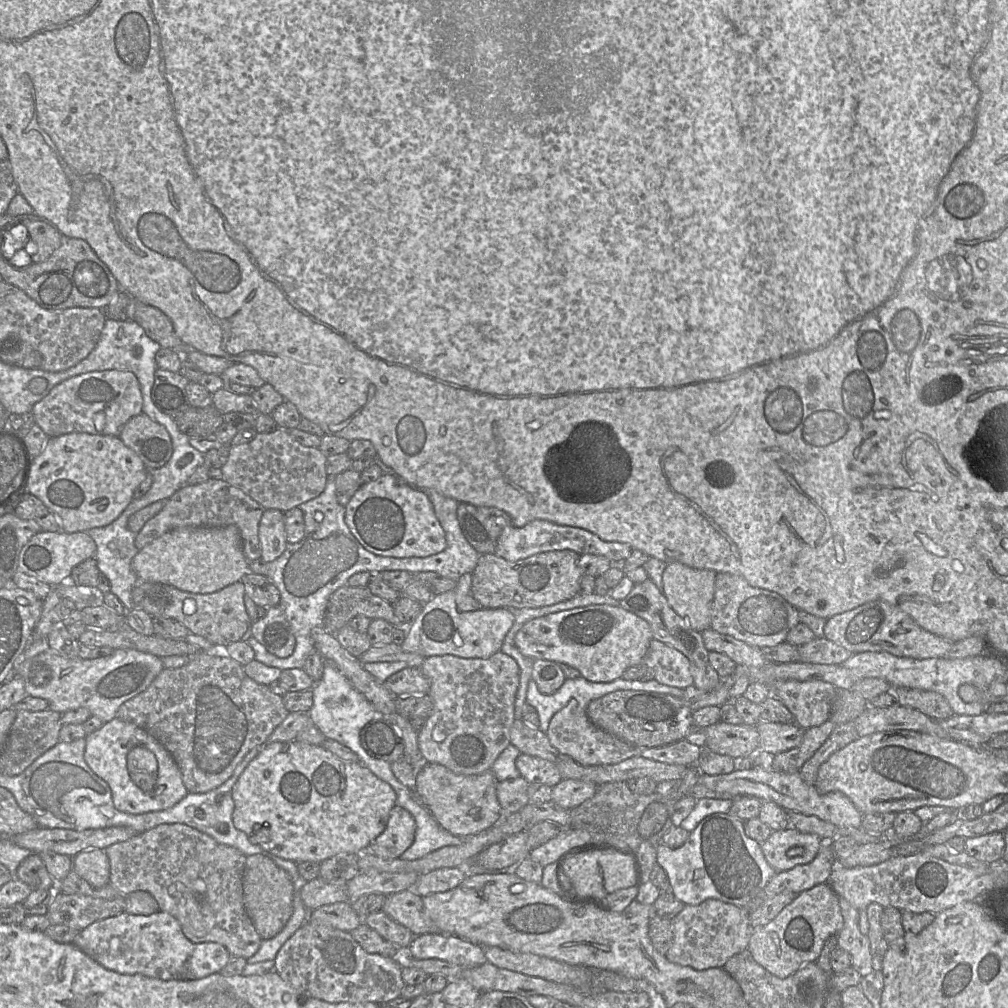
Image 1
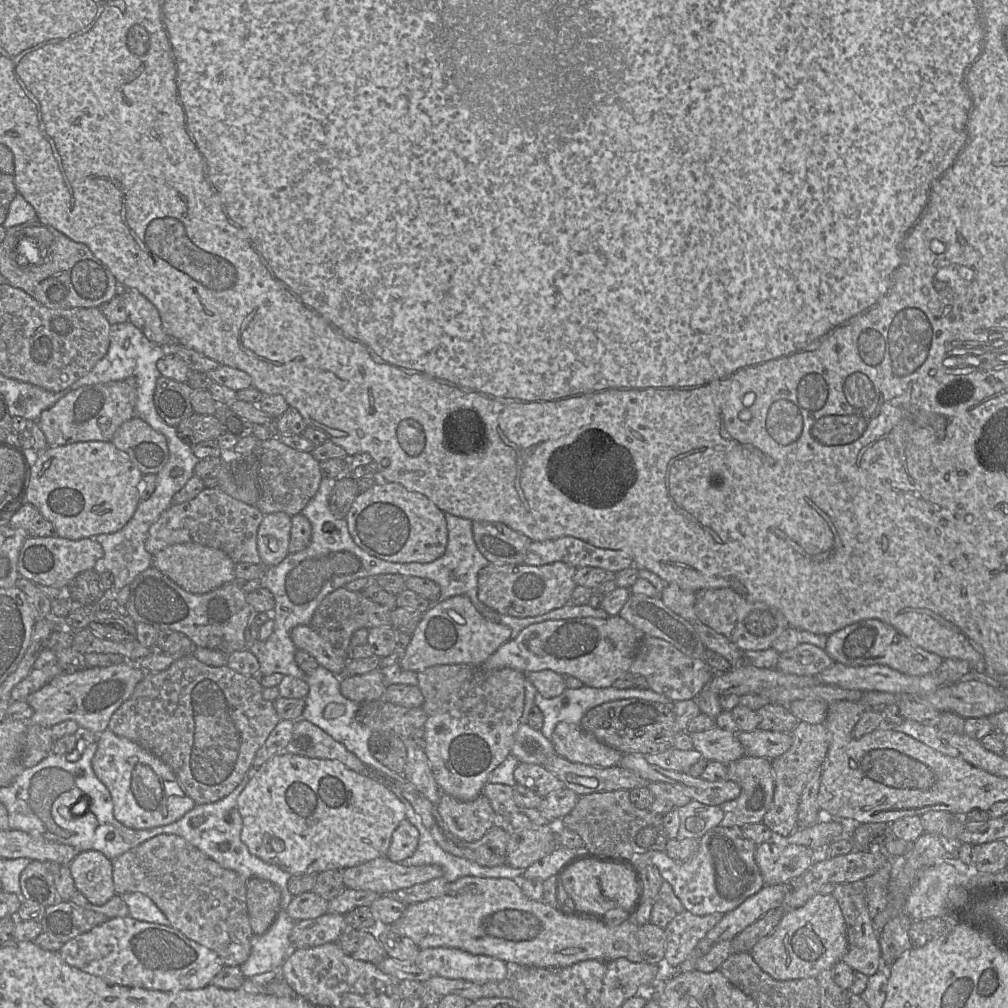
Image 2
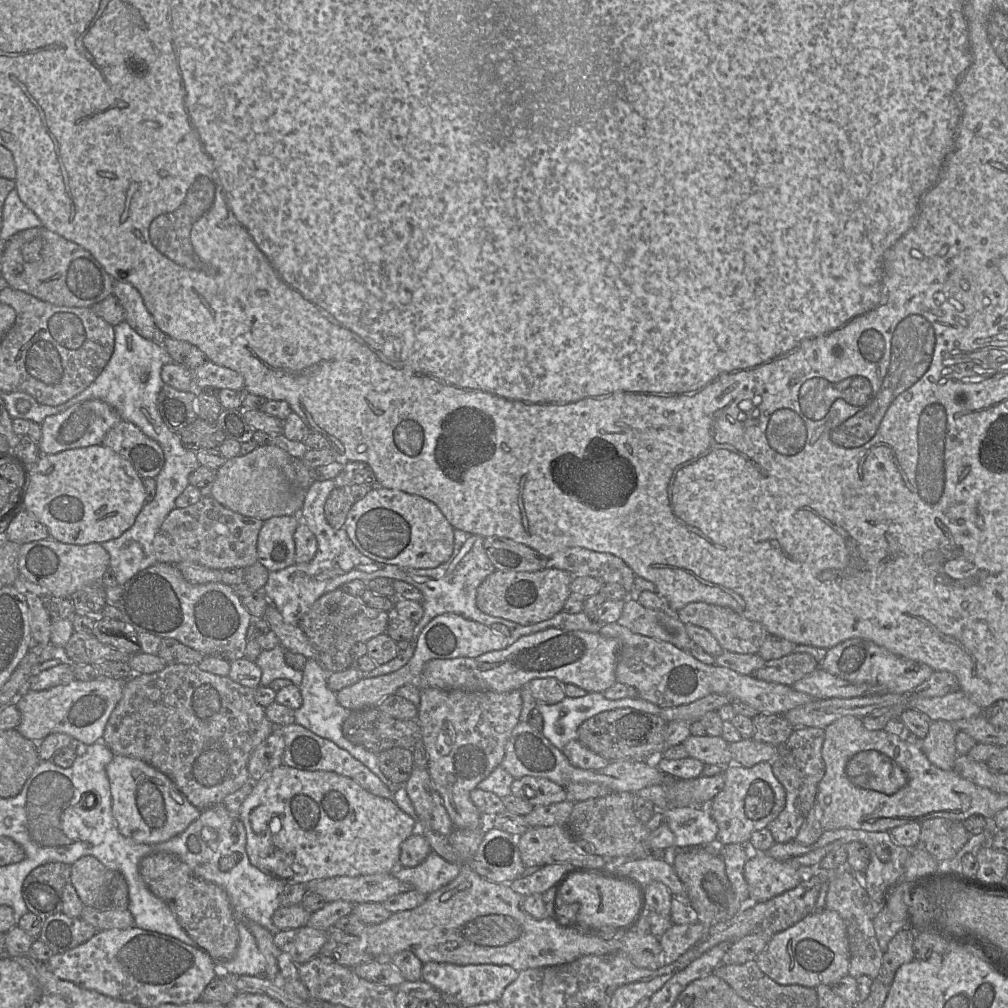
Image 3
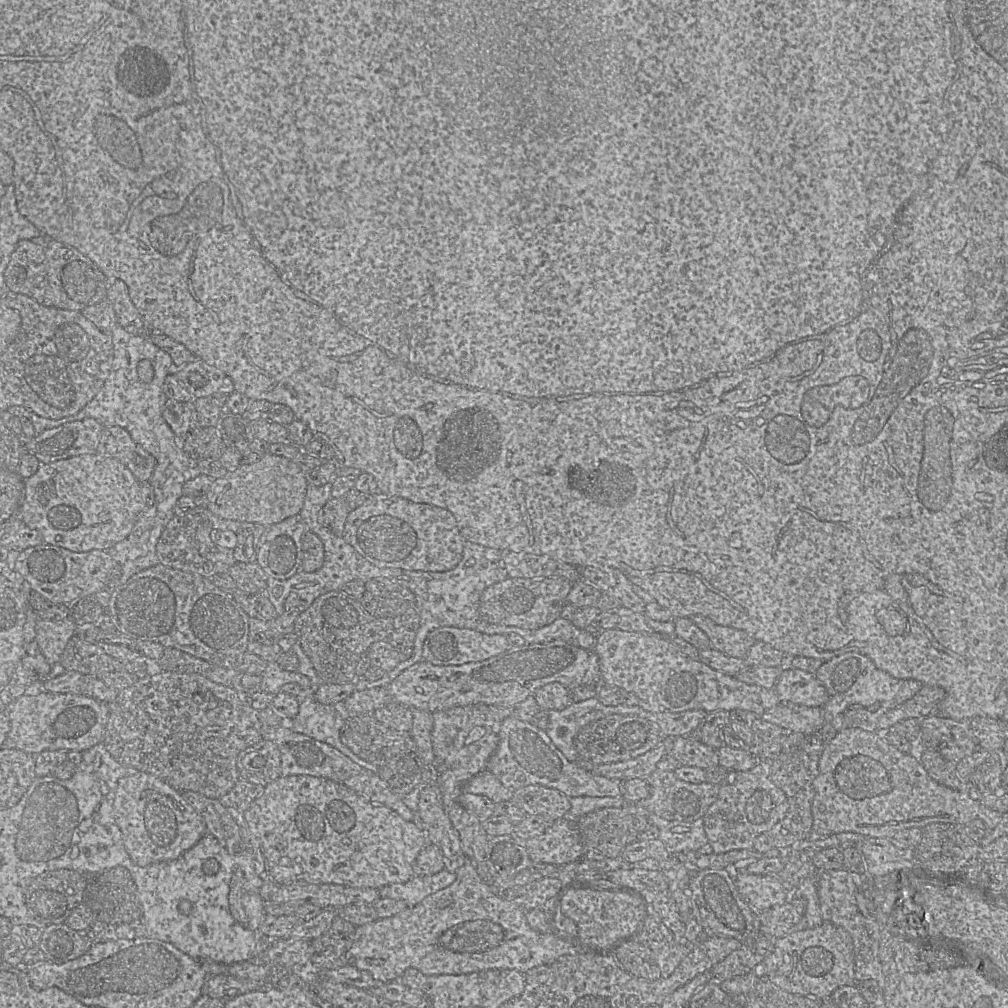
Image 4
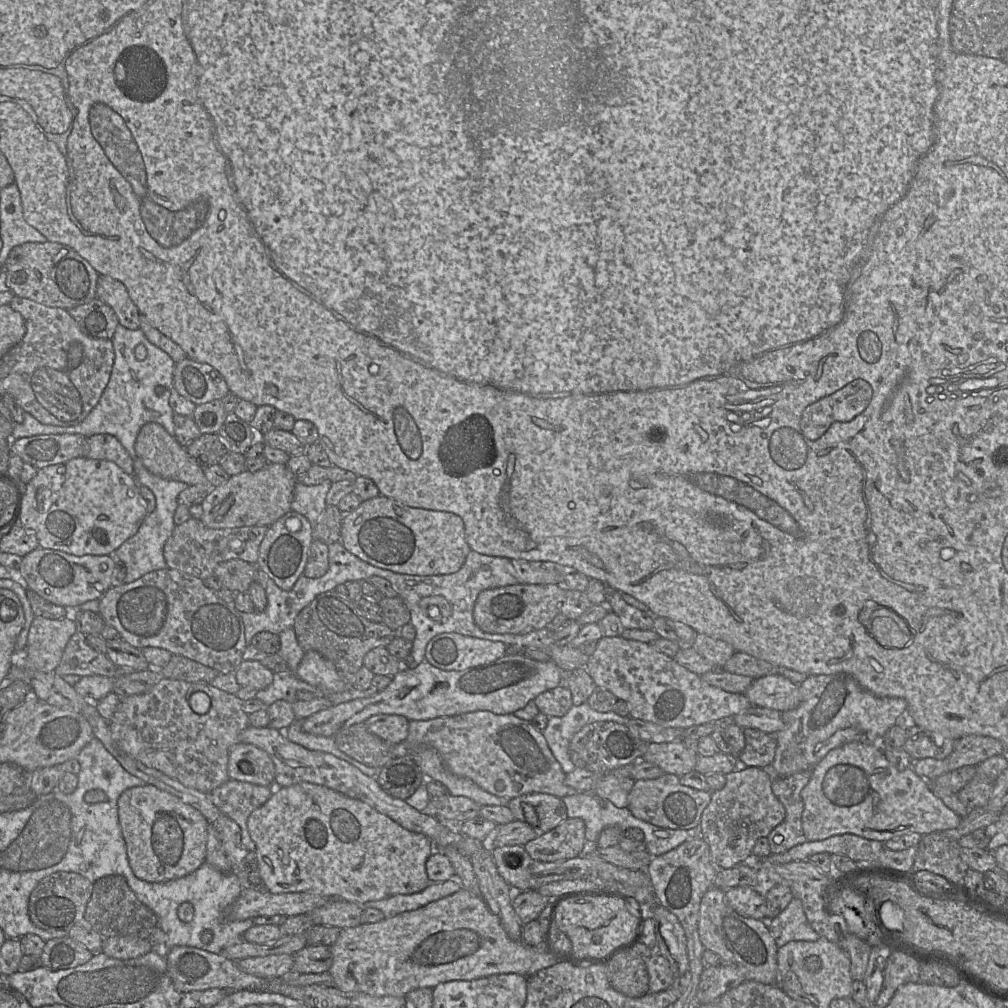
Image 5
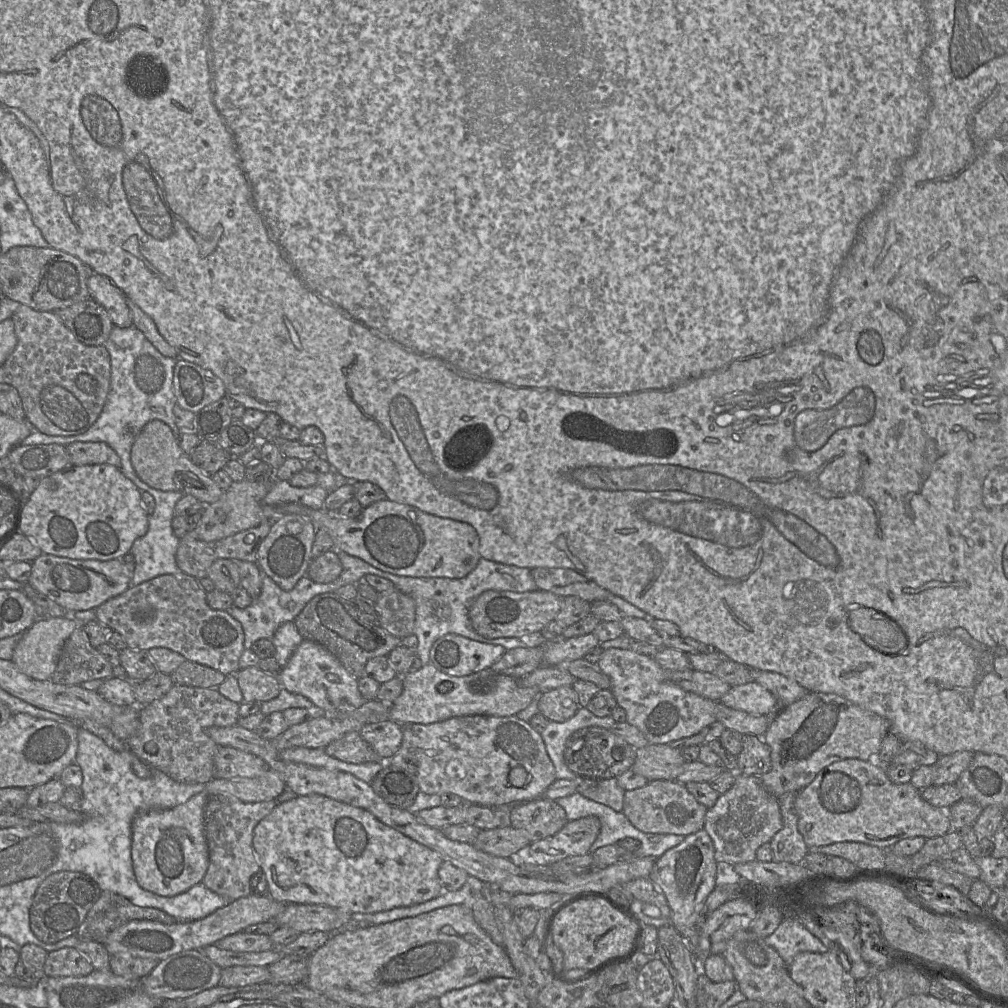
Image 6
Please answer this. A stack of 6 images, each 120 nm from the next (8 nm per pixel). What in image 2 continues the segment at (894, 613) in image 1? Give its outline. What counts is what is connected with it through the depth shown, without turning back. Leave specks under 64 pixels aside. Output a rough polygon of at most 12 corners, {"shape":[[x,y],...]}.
{"shape":[[862,620],[828,636],[835,663],[909,676],[943,659],[894,627]]}

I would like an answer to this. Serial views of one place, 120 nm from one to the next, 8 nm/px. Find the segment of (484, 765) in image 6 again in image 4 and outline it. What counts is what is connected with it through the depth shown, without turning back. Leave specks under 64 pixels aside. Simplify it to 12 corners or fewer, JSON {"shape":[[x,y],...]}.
{"shape":[[514,715],[486,769],[513,791],[616,797],[621,780],[570,762]]}

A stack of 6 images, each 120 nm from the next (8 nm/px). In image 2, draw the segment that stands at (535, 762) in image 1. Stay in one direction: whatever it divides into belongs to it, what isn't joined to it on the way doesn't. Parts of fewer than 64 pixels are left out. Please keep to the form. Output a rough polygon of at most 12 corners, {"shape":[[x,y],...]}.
{"shape":[[520,762],[517,784],[542,798],[564,784],[542,765]]}

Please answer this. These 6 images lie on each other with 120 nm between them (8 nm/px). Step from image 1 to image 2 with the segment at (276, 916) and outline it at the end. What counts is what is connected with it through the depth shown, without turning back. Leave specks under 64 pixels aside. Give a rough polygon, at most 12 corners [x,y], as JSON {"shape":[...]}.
{"shape":[[270,881],[245,882],[253,935],[264,934],[280,910]]}

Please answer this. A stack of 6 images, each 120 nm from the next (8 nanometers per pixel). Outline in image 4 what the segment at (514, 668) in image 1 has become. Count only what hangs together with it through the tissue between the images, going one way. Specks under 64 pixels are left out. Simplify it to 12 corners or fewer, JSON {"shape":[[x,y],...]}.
{"shape":[[514,707],[432,713],[436,788],[464,855],[492,883],[481,820],[463,785],[486,769]]}

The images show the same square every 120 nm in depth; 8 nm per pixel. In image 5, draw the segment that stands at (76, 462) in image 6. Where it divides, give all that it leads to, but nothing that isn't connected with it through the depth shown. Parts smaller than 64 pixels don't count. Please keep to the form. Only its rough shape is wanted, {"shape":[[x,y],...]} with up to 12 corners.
{"shape":[[113,435],[88,437],[81,457],[112,461],[134,475],[131,456]]}

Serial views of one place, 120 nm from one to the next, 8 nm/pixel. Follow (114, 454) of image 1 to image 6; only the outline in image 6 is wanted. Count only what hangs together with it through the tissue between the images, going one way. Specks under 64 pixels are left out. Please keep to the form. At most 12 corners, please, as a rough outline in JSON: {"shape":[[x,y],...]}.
{"shape":[[110,464],[41,478],[20,532],[44,554],[108,561],[149,527]]}

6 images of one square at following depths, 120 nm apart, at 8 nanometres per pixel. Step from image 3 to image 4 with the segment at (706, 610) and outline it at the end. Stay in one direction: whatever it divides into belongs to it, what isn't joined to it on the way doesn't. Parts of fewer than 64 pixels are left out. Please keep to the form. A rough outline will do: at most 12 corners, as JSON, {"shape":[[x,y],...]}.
{"shape":[[690,617],[711,647],[745,658],[756,639],[744,630]]}

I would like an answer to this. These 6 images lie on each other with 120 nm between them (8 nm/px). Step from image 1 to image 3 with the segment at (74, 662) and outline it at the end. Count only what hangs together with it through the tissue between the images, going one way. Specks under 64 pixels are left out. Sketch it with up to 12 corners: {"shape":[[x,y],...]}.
{"shape":[[99,676],[30,690],[16,729],[37,744],[103,739],[125,681]]}

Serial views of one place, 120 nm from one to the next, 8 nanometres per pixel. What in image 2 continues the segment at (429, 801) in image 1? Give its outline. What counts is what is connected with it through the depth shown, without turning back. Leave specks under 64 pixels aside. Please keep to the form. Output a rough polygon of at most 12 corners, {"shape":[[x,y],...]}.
{"shape":[[441,794],[448,830],[480,840],[499,820],[482,794],[459,801]]}

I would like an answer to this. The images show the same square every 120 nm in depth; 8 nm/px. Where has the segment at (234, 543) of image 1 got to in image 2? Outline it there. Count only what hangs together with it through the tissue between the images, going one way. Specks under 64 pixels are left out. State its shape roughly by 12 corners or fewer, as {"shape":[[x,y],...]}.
{"shape":[[175,544],[153,566],[187,592],[233,582],[235,562],[222,550]]}

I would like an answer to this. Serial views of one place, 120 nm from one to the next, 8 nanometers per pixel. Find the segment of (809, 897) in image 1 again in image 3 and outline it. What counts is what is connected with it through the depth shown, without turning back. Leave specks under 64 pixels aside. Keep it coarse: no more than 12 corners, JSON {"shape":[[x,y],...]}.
{"shape":[[814,910],[772,935],[755,961],[781,985],[849,974],[846,924]]}

